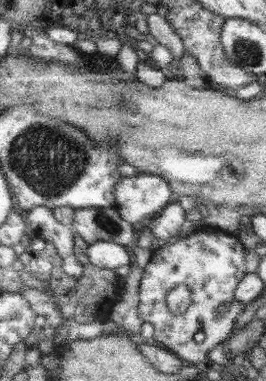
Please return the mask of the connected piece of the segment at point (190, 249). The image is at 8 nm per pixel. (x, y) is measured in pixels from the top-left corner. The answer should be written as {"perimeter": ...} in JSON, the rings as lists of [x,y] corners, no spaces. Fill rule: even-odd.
{"perimeter":[[[202,227],[190,235],[155,245],[139,288],[139,314],[154,327],[153,338],[188,364],[207,361],[211,348],[235,334],[235,321],[243,314],[246,306],[246,303],[236,298],[241,280],[250,273],[245,253],[246,248],[237,235],[227,234],[219,228]],[[181,284],[191,290],[192,303],[183,314],[177,316],[169,312],[167,296]],[[223,304],[231,306],[225,310],[223,318],[217,318]],[[197,332],[204,332],[204,341],[197,343],[193,340]]]}

